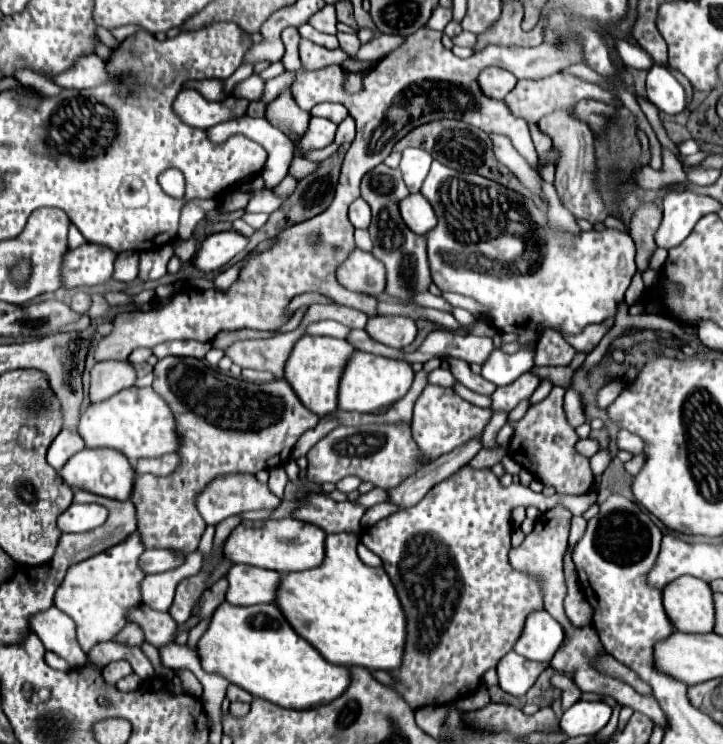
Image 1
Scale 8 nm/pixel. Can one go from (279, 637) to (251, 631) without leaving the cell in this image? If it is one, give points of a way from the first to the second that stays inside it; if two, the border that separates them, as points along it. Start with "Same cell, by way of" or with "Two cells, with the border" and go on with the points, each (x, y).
Same cell, by way of (263, 642)

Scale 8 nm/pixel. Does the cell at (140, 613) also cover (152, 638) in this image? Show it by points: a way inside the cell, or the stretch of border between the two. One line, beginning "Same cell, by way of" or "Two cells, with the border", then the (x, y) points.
Same cell, by way of (147, 626)

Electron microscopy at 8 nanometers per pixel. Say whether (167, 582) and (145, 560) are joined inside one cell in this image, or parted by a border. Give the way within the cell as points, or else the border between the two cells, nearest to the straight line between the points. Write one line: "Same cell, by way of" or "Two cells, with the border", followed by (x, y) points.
Two cells, with the border (148, 575), (168, 572), (179, 568), (179, 566), (182, 566), (184, 563), (186, 563), (185, 556)

